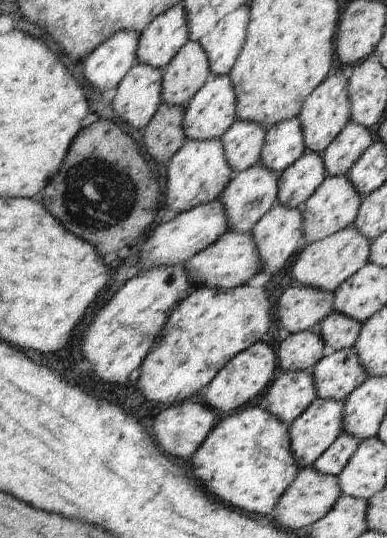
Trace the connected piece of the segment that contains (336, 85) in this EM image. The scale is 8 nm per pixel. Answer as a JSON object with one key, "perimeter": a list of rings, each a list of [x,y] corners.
{"perimeter":[[[336,66],[333,72],[324,79],[304,101],[302,110],[297,116],[302,127],[306,152],[322,155],[328,145],[340,134],[350,121],[350,101],[347,93],[347,72]]]}

